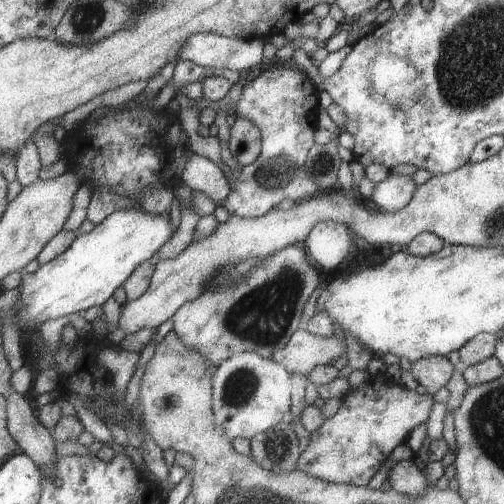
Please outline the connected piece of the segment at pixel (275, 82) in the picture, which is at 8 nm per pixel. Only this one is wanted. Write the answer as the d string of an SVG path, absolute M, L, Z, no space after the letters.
M290 64L267 65L256 80L246 84L234 112L260 130L261 154L256 162L242 168L234 186L228 188L224 208L230 214L260 217L283 200L300 202L326 194L305 172L308 152L315 144L314 131L318 129L319 94L304 69Z

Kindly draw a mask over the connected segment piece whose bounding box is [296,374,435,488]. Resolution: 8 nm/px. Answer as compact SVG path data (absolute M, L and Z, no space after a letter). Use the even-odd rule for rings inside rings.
M369 376L368 380L358 388L350 388L344 396L338 412L325 420L324 424L310 434L310 443L306 450L301 450L296 470L304 472L306 476L324 480L330 484L348 484L366 488L370 479L378 472L381 465L396 447L406 444L416 426L428 421L434 404L434 396L424 390L408 390L402 384L394 384L382 376Z

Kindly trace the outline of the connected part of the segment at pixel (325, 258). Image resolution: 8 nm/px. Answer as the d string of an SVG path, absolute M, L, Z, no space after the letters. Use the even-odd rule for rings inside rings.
M320 220L312 230L304 245L314 265L324 272L334 272L341 268L350 252L348 228L334 220Z

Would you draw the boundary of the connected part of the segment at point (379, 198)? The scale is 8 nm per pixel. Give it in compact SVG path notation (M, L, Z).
M388 175L385 180L376 184L372 200L381 211L398 212L402 210L414 196L418 184L412 176Z

